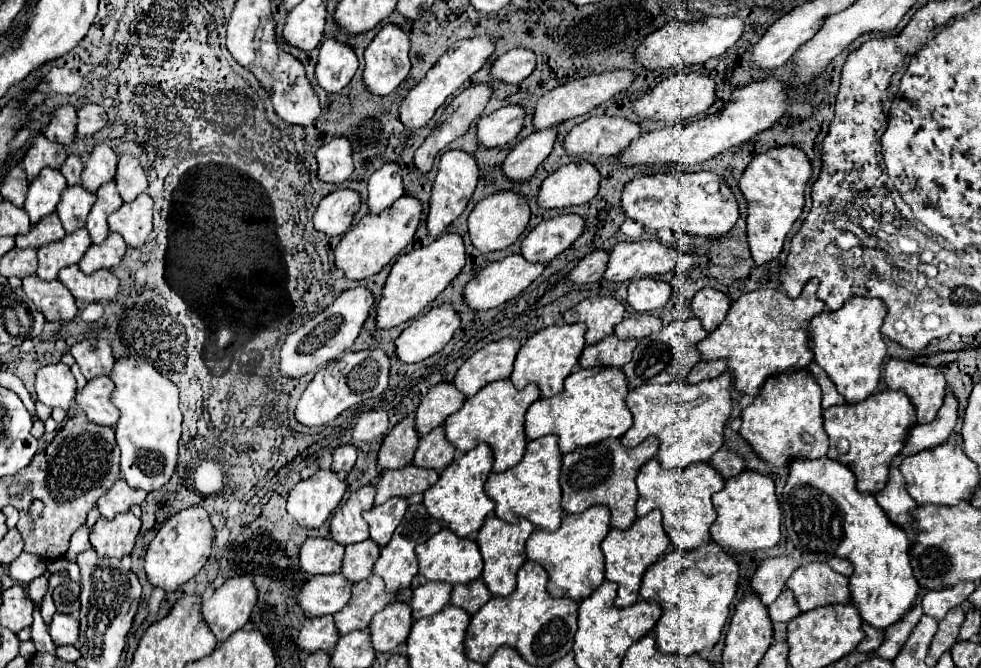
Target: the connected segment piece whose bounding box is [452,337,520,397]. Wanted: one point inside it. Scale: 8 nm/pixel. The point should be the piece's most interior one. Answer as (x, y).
(493, 362)

